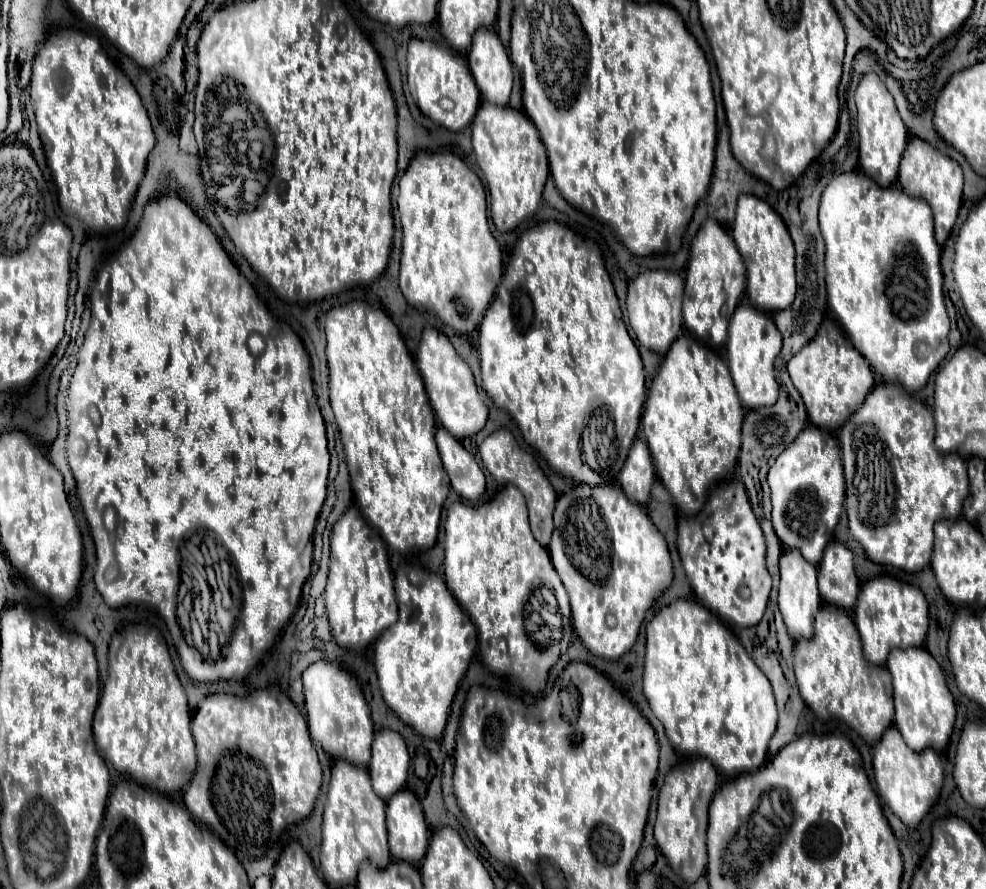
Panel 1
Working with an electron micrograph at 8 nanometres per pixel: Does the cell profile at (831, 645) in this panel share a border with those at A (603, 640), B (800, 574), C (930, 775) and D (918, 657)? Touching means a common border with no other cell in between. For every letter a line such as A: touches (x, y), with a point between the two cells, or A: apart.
A: apart
B: touches (814, 626)
C: touches (881, 735)
D: touches (892, 693)

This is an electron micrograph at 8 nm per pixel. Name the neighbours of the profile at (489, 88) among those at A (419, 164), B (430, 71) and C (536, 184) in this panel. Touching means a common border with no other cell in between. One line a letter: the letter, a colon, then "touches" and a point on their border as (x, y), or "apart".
A: apart
B: touches (473, 78)
C: touches (493, 103)

